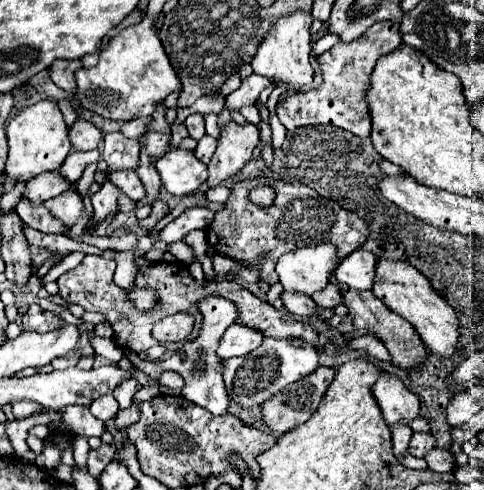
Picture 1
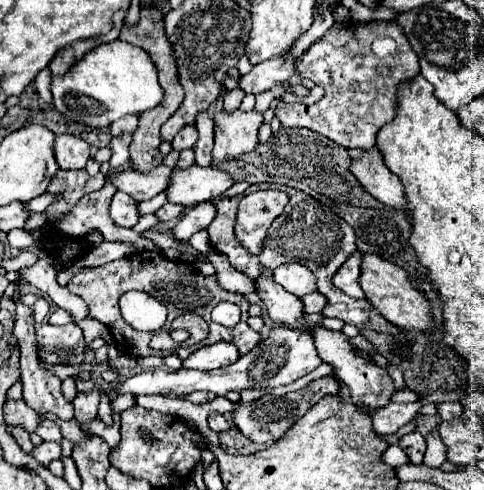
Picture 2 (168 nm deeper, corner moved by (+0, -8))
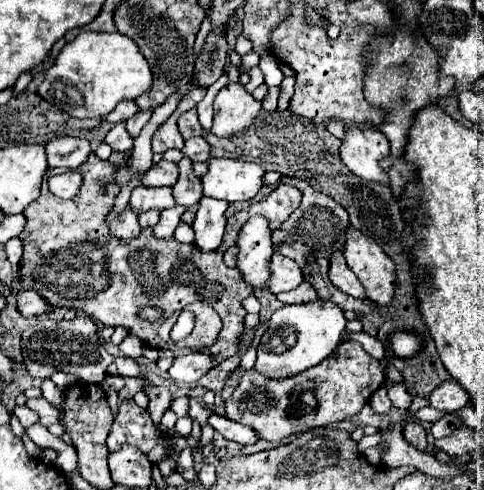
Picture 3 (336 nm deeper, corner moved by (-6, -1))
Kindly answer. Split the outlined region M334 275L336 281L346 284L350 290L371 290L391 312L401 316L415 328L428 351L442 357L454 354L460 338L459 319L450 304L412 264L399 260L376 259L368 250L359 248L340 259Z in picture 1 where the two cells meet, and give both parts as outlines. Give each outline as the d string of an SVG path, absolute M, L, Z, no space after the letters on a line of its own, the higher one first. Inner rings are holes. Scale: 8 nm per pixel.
M359 248L340 259L334 271L336 281L354 291L368 291L373 287L377 259L368 250Z
M377 259L371 292L391 312L401 316L415 328L428 351L442 357L454 354L460 338L459 319L450 304L412 264L399 260Z

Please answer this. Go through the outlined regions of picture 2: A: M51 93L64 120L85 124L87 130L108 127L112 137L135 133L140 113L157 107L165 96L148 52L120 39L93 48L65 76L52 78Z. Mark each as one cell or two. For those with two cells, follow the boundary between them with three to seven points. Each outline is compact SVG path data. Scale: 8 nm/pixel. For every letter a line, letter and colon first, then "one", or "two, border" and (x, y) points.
A: two, border (137, 116), (128, 114), (112, 121), (107, 126)

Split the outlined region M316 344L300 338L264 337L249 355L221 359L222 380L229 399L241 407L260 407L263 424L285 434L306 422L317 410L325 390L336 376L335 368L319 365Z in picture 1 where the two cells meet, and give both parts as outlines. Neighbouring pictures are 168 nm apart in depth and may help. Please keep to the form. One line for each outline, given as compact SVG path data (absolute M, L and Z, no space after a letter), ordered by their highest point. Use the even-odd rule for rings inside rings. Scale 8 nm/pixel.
M264 337L258 348L254 348L249 355L221 359L222 380L229 399L241 407L260 407L265 400L277 394L288 384L294 384L314 372L320 366L319 354L316 344L300 338Z
M318 366L314 372L301 378L301 380L297 380L296 383L288 384L288 386L285 386L277 394L270 396L269 399L261 404L260 413L263 424L268 426L273 432L279 432L279 434L285 434L285 432L289 432L293 428L298 428L317 410L325 390L333 382L335 376L335 368Z

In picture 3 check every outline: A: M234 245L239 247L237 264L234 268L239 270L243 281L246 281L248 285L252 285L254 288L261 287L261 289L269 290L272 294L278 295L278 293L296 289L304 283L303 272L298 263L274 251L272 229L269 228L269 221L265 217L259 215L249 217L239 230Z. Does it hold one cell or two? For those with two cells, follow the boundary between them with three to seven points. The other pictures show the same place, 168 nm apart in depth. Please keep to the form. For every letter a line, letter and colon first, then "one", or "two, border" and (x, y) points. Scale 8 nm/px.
A: two, border (274, 251), (269, 260), (269, 278), (265, 285), (266, 289)

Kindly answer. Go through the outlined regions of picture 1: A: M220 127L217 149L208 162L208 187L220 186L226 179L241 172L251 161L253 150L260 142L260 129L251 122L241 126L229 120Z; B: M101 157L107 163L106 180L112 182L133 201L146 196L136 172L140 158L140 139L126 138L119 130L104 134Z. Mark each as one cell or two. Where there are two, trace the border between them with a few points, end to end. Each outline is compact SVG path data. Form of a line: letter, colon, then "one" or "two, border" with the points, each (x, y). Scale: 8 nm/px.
A: one
B: two, border (108, 169), (122, 169), (135, 169)

